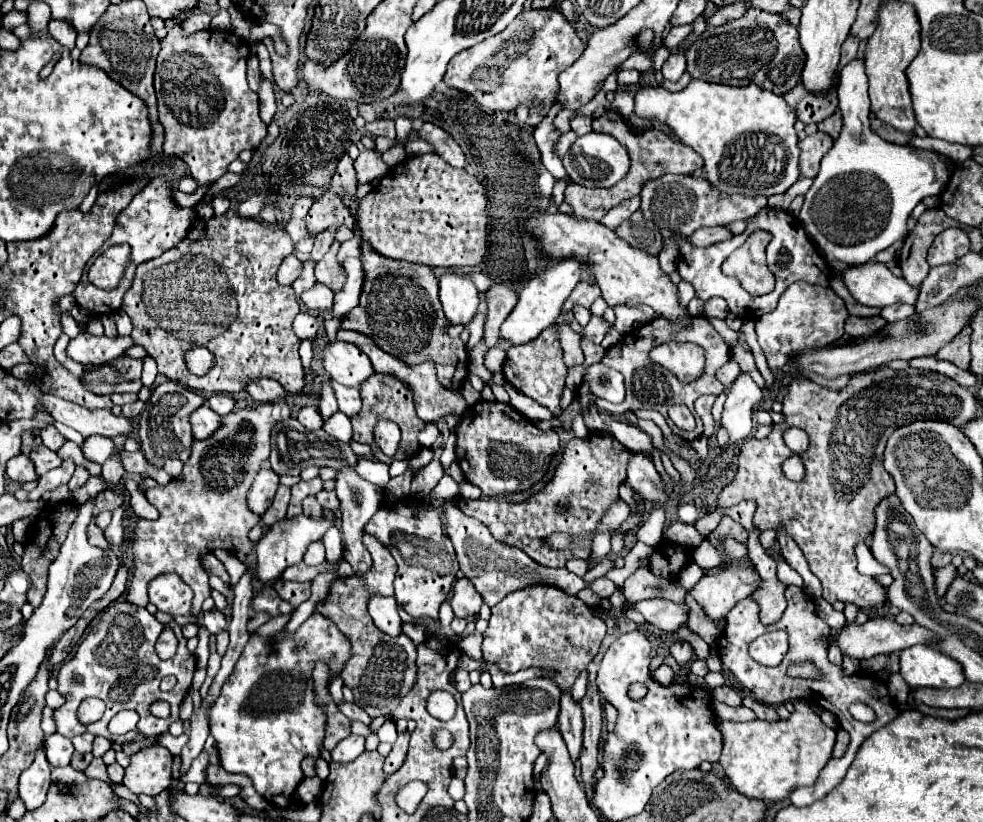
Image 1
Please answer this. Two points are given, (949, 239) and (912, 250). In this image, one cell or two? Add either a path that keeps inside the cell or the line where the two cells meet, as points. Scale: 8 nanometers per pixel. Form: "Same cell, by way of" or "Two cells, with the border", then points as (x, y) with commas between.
Two cells, with the border (930, 268), (930, 265), (927, 263), (927, 255), (935, 237), (945, 229), (951, 227), (962, 228)

